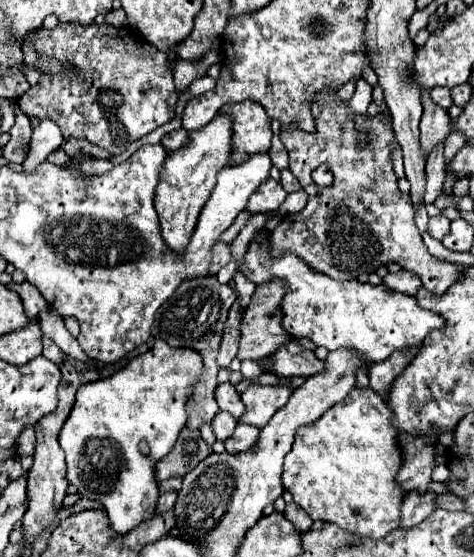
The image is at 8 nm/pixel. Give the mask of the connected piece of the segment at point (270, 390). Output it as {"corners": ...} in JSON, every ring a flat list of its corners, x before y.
{"corners":[[253,385,241,399,245,403,245,413,239,419,241,423,251,423,253,427,265,427,275,411,279,411,291,395,287,385]]}

